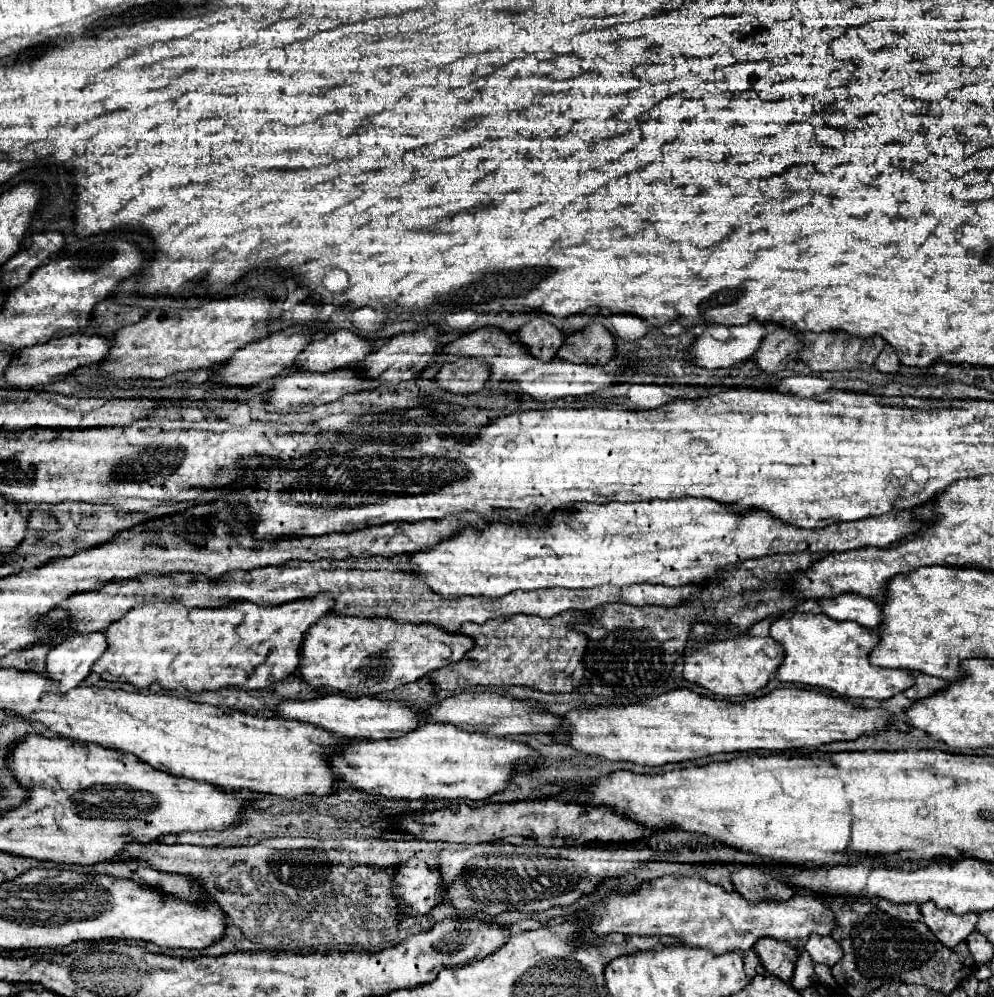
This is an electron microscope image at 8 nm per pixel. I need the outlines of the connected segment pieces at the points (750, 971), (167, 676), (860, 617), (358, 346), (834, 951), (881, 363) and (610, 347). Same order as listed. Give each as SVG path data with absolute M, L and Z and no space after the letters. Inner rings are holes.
M747 950L745 952L745 972L747 972L747 978L751 980L753 976L757 976L763 968L761 968L761 960L759 960L759 956L757 956L757 952L755 950Z
M327 594L269 608L231 604L231 608L217 610L187 610L179 602L153 600L139 604L105 630L107 650L91 672L103 680L125 682L135 688L159 684L165 690L187 688L191 692L221 688L263 690L297 670L303 634L329 610L331 598Z
M841 594L837 598L827 598L819 602L823 612L835 620L853 620L865 628L879 628L883 624L881 606L865 596L859 594Z
M337 330L323 340L311 342L301 354L297 354L293 366L305 372L331 372L355 364L355 360L367 356L369 350L373 350L373 342L351 330Z
M817 934L809 936L805 950L813 958L813 962L821 962L821 964L827 964L827 966L837 964L843 958L841 946L831 936L817 936Z
M891 346L883 348L883 352L875 360L875 370L881 372L881 374L897 374L901 370L899 358L897 358L897 354L895 354L895 350Z
M589 324L583 332L565 338L565 346L557 350L555 358L573 364L599 364L605 366L615 358L615 338L603 324Z

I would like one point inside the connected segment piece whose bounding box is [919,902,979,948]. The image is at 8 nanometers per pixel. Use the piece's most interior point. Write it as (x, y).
(950, 929)

